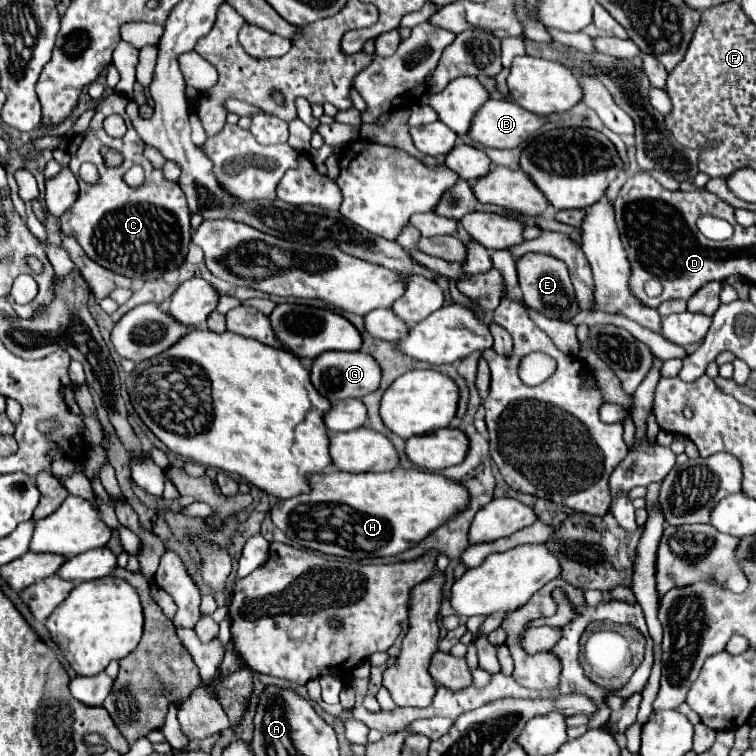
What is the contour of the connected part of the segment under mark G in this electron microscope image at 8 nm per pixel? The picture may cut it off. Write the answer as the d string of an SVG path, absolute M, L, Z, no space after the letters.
M324 352L314 358L310 368L312 386L326 396L328 400L344 400L344 398L362 398L374 392L380 384L380 370L378 364L364 352Z

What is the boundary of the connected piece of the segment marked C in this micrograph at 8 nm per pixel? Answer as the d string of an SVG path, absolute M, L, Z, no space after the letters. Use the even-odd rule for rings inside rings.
M112 92L96 104L96 112L90 120L90 126L84 134L74 134L68 140L70 154L70 170L76 174L80 192L70 210L66 210L60 218L62 234L76 238L76 242L84 248L84 252L98 262L100 266L140 280L160 278L166 270L176 268L184 262L188 244L190 244L190 210L186 206L186 196L182 194L176 182L164 178L160 170L154 170L152 164L144 156L146 144L138 138L132 122L126 116L128 98ZM108 114L120 114L126 120L128 132L122 138L112 138L104 132L102 120ZM100 146L108 146L122 154L124 162L118 168L100 168ZM84 162L92 162L100 172L100 182L94 186L86 186L80 180L78 168ZM134 164L140 164L146 172L146 182L140 188L130 188L122 180L122 174L130 170Z

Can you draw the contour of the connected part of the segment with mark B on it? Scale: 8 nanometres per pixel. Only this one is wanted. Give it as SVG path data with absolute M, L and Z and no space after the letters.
M488 100L472 118L466 136L488 148L514 148L536 132L546 120L516 102Z

